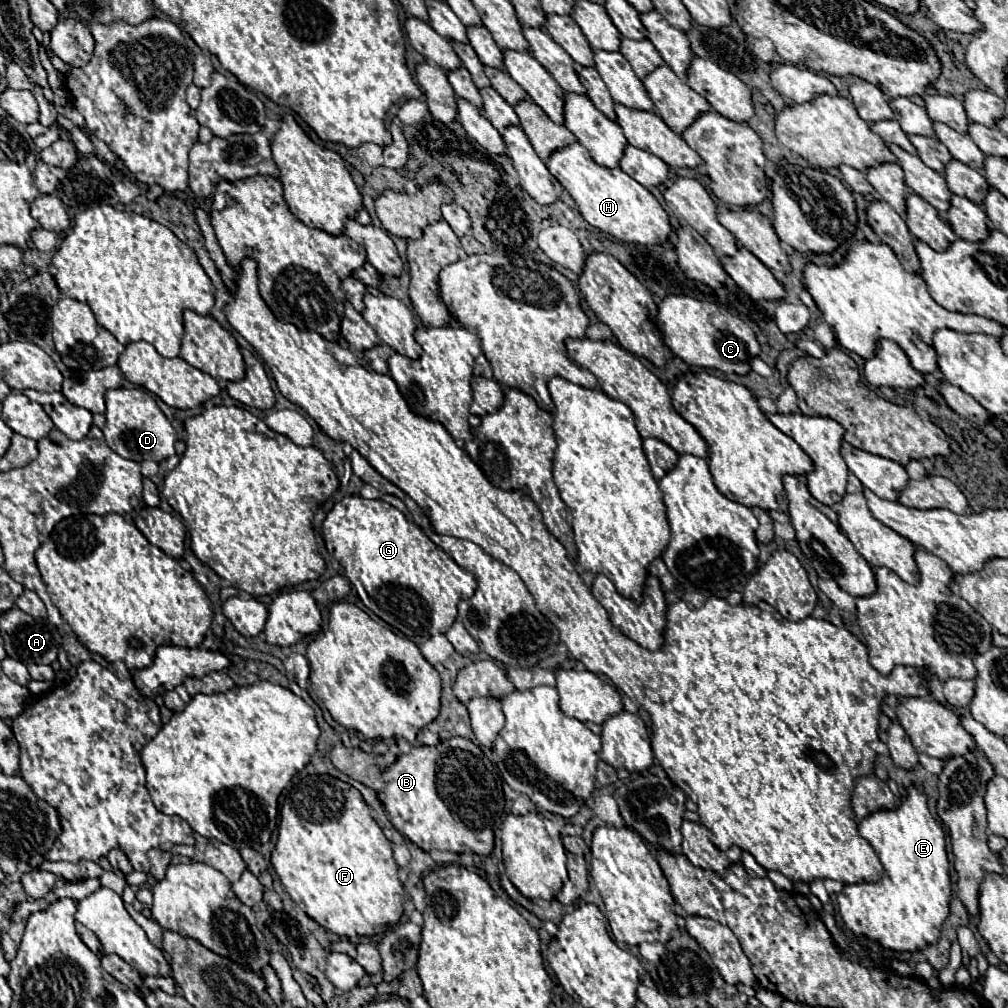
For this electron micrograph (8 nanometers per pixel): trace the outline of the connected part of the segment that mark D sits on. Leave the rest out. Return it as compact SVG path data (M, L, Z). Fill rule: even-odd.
M119 387L113 391L105 393L105 441L107 445L111 445L111 449L115 449L115 453L119 453L121 457L127 457L131 461L163 461L171 455L175 455L175 439L177 433L171 427L171 423L167 421L165 413L157 407L153 395L145 389L139 387Z

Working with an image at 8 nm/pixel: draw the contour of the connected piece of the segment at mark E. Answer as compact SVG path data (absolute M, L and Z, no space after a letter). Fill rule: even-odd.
M913 783L905 797L901 797L901 805L893 811L877 811L859 821L859 835L869 841L875 849L881 865L883 879L877 883L857 883L845 885L837 895L839 913L843 917L845 927L857 937L867 937L877 941L883 949L891 951L921 951L927 945L937 943L941 935L941 925L949 915L949 899L951 899L951 879L949 879L949 859L945 851L945 833L933 815L927 809L927 797L921 791L921 785Z

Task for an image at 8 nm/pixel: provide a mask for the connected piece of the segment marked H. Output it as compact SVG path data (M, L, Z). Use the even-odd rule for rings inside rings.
M573 143L565 149L555 151L547 161L547 169L551 169L551 175L575 199L583 219L589 225L601 229L603 233L609 233L623 243L661 245L669 239L671 223L661 203L619 167L607 169L603 165L597 165L583 145Z

